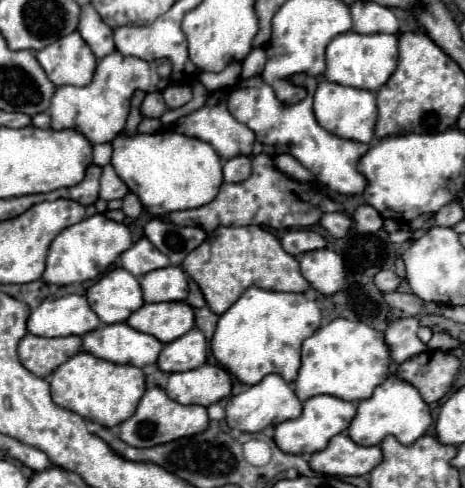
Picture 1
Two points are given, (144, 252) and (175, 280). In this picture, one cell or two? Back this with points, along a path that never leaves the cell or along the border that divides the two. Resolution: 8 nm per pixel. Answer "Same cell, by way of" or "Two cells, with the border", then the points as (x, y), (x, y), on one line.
Two cells, with the border (138, 279), (141, 276), (147, 275), (149, 272), (158, 270), (159, 268), (166, 268), (170, 265)

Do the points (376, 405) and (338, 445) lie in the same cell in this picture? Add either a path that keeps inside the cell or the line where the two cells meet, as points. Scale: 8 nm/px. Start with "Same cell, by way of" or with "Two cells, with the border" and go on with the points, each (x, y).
Two cells, with the border (345, 433), (346, 435), (349, 435), (349, 438), (351, 438), (353, 442), (359, 444), (359, 446), (379, 445)

